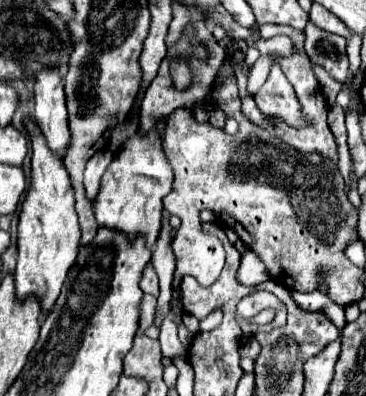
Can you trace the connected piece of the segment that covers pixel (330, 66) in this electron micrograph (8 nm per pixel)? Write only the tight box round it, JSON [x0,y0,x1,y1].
[304,24,350,84]

